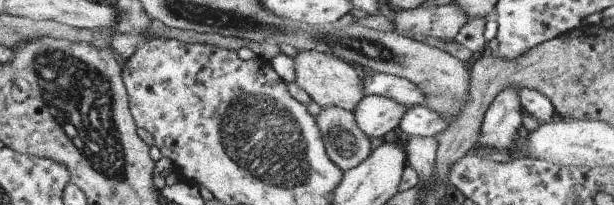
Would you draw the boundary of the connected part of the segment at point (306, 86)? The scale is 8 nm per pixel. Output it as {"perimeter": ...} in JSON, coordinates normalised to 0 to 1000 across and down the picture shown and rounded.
{"perimeter":[[[487,244],[479,288],[480,405],[505,463],[524,527],[557,527],[577,546],[593,459],[593,400],[572,307],[554,293],[541,263],[524,263],[515,244]]]}

